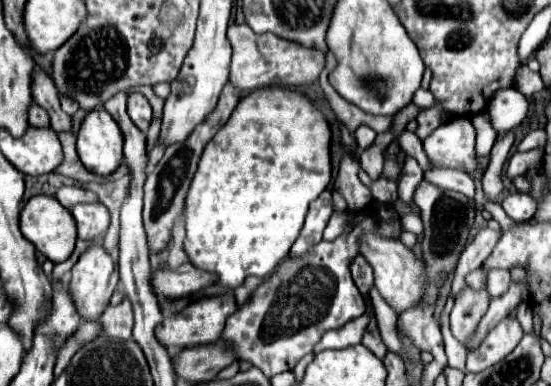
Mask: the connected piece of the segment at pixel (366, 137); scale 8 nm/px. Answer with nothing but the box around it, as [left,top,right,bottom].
[355,126,376,150]

